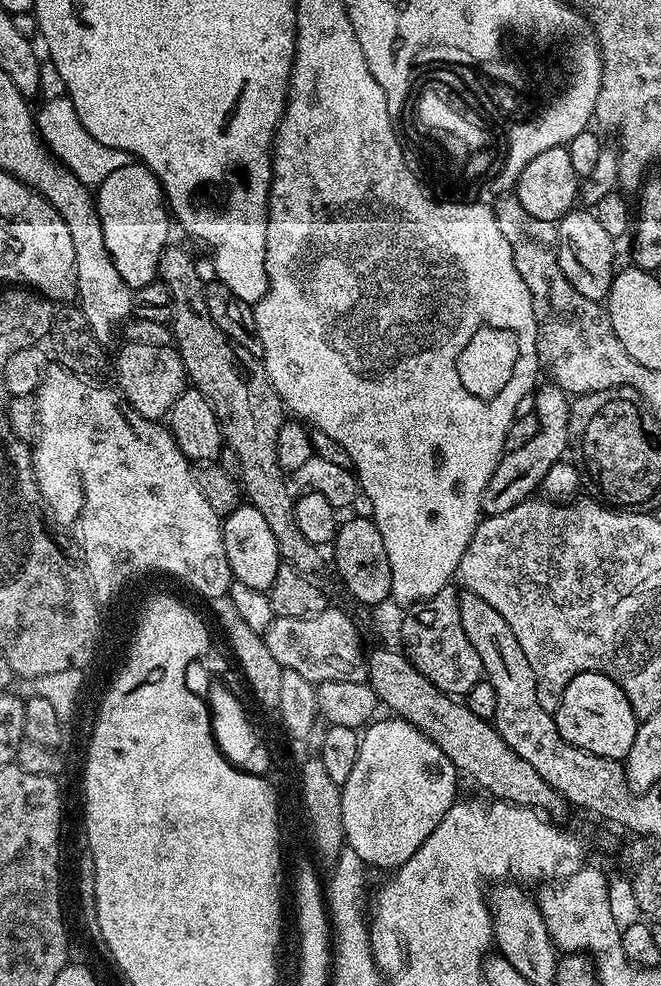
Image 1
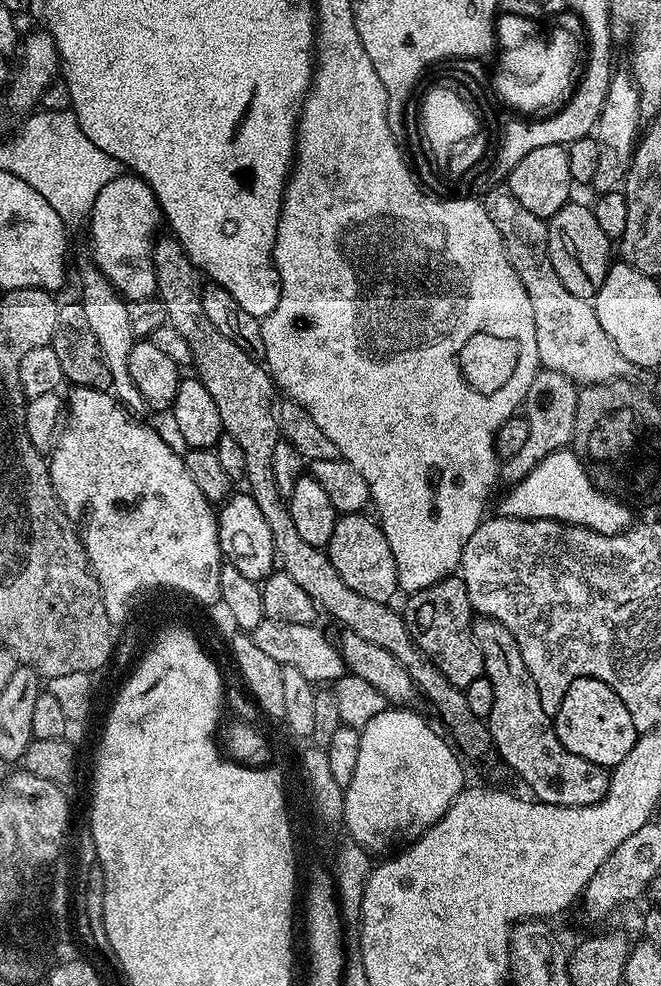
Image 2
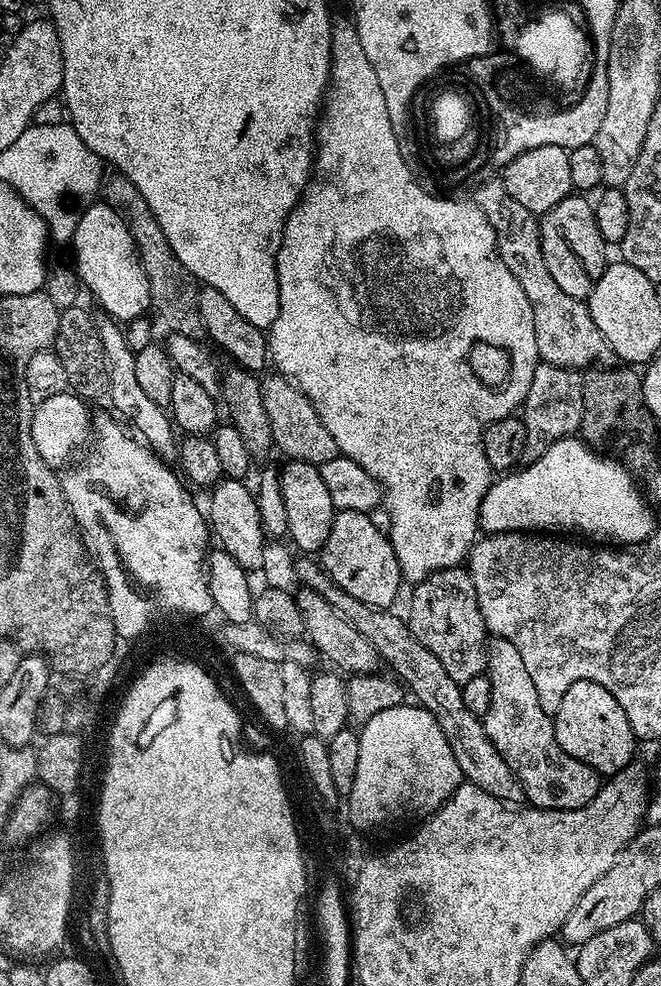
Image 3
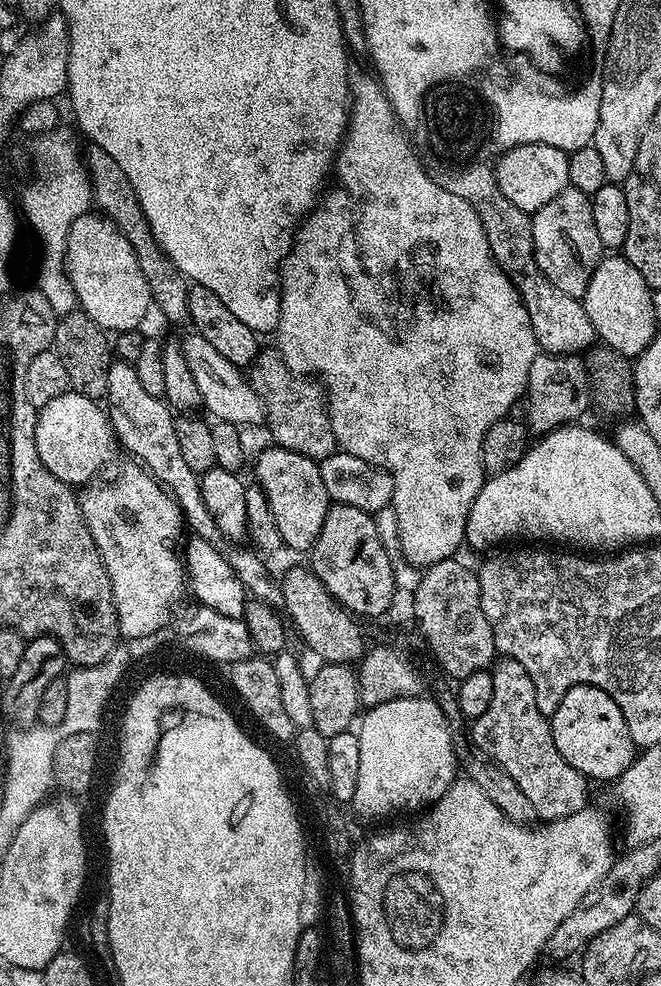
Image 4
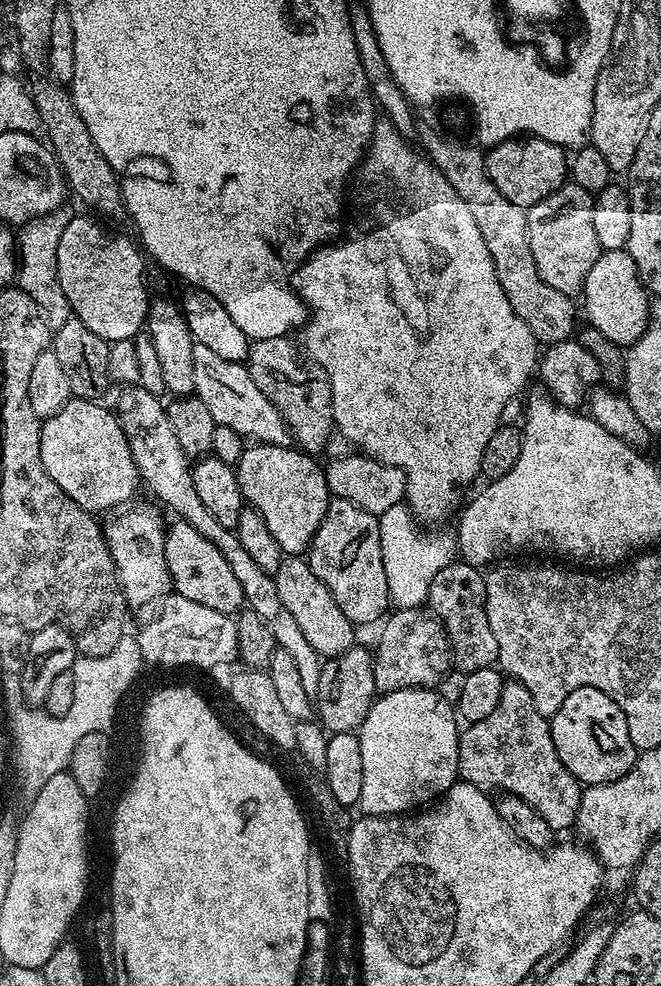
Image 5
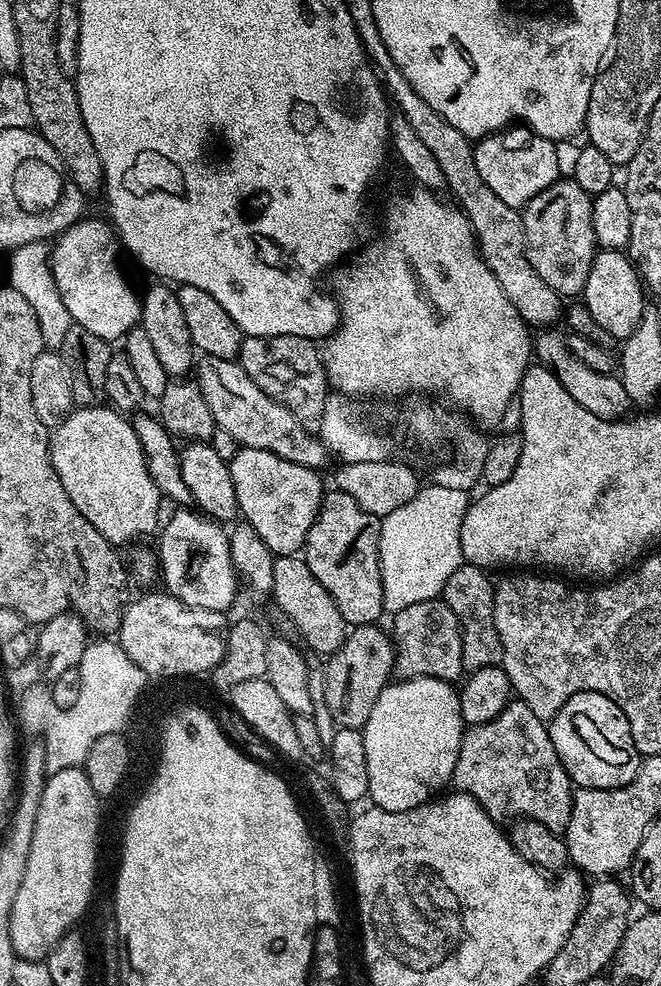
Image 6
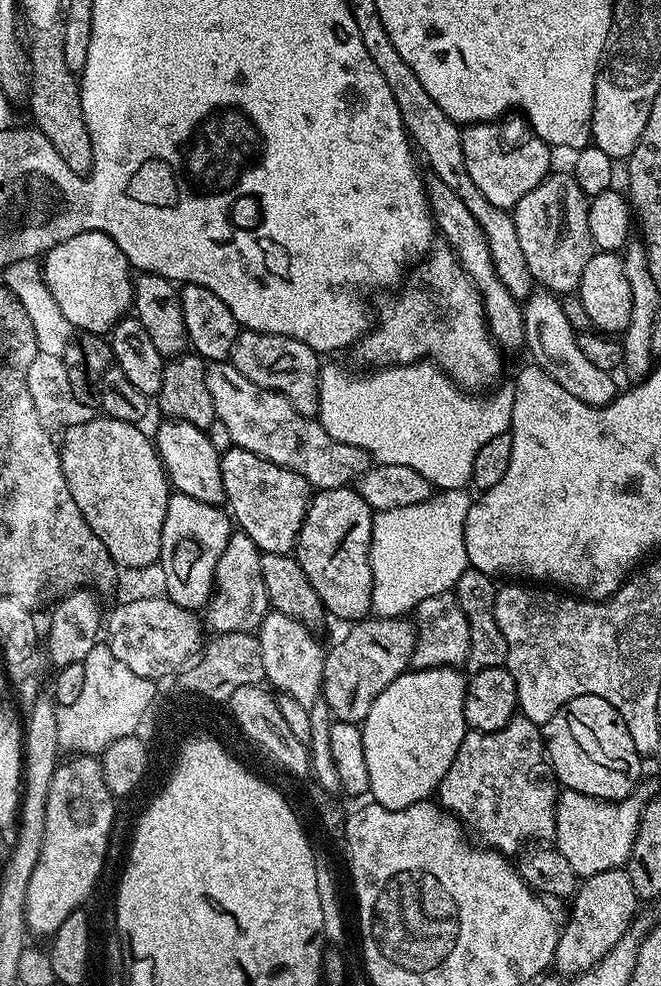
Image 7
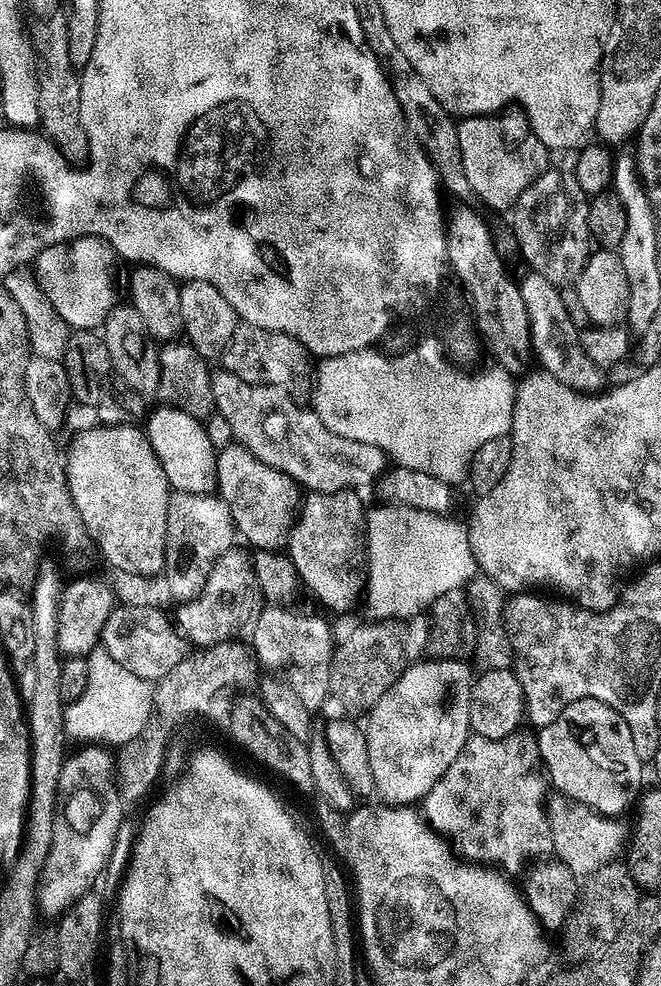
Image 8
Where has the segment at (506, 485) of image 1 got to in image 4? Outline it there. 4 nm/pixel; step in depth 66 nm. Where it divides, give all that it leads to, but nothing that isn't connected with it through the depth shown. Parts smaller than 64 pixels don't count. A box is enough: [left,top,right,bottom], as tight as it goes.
[526,352,592,434]

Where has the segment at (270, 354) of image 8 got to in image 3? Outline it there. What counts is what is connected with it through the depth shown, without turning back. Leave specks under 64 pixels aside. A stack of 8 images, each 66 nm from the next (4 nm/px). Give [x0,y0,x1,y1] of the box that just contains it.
[262,375,339,466]

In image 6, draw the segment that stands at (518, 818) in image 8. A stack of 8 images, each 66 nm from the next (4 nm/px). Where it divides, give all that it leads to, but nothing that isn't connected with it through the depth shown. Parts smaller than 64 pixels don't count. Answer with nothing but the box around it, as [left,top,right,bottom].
[451,698,574,833]

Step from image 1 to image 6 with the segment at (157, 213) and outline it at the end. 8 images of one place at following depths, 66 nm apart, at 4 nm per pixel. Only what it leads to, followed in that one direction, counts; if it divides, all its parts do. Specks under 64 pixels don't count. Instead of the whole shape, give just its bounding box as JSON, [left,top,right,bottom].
[51,218,141,342]

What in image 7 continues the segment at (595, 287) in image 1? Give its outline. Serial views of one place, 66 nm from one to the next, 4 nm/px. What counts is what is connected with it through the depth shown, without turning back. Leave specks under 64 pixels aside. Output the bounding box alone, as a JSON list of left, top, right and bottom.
[511,171,594,294]

